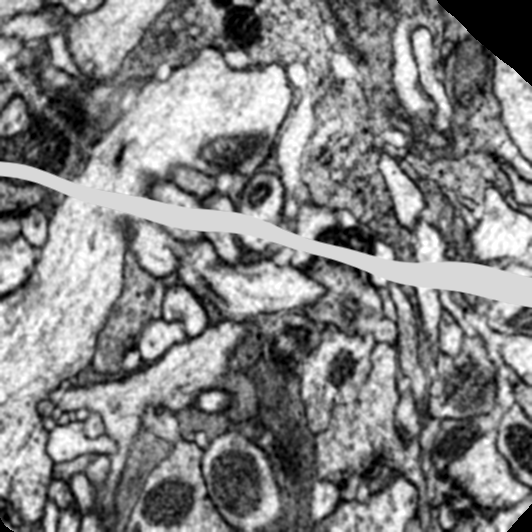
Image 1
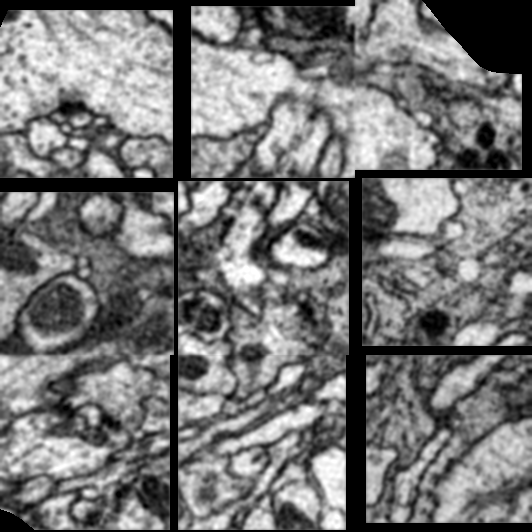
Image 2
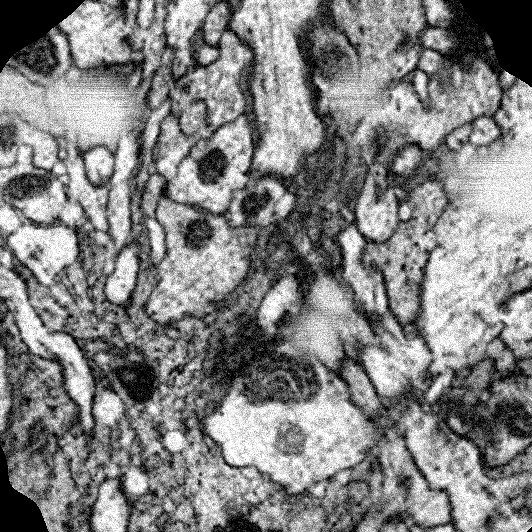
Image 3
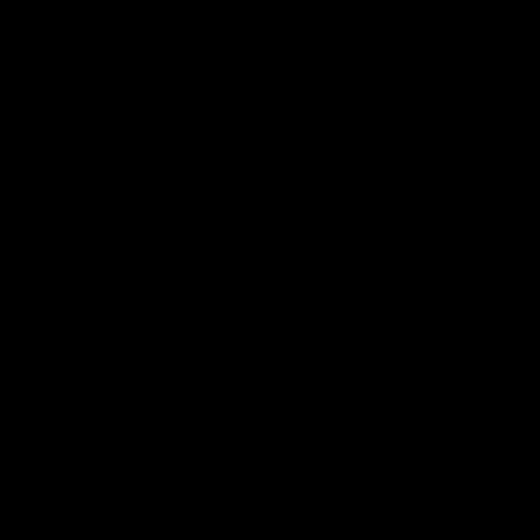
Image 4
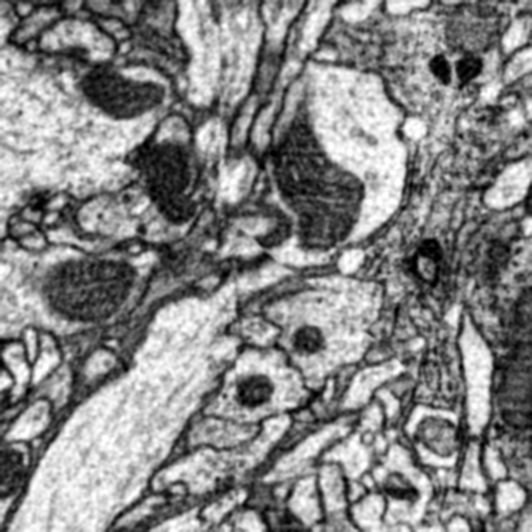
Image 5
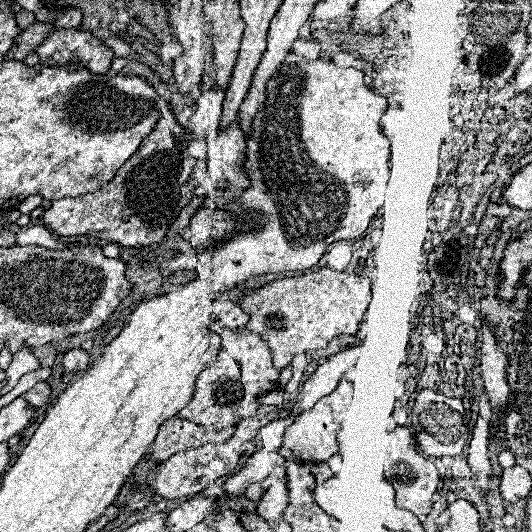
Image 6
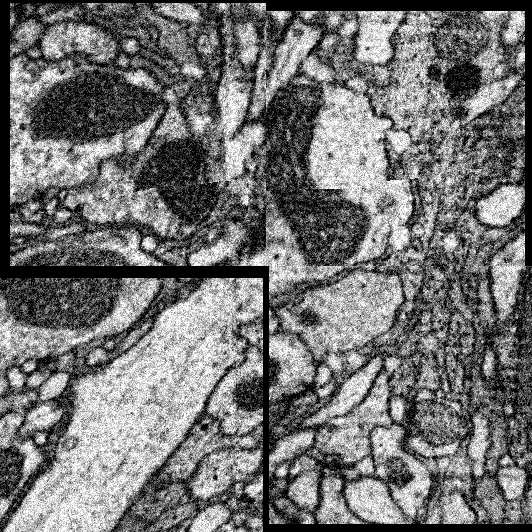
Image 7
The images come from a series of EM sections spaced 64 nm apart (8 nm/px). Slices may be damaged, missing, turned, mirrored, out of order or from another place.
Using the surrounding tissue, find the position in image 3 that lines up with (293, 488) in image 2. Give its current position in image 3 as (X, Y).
(54, 202)

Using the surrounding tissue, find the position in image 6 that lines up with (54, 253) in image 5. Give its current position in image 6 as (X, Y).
(27, 255)

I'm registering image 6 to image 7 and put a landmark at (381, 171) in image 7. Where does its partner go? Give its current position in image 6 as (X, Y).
(377, 148)

